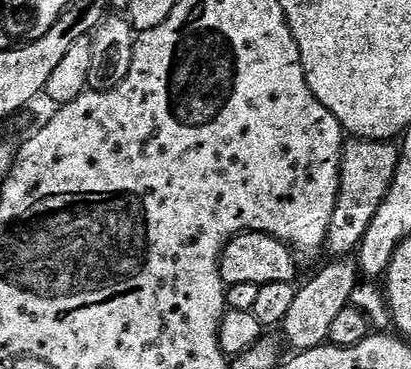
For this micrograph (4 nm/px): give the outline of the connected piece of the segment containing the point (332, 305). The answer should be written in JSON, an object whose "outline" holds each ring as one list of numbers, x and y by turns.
{"outline":[[339,256,331,261,335,262,321,267,303,287,296,289,293,305,281,327,282,341,291,345,292,351,302,352,324,345,334,318,341,313,341,308,351,305,353,290,361,282,359,264,354,257]]}

